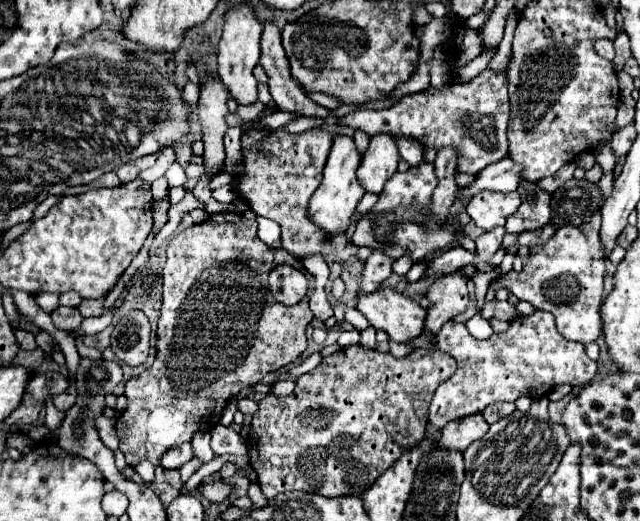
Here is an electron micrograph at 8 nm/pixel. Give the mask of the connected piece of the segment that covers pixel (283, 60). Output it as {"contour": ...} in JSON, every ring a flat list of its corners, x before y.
{"contour":[[265,23,261,35,261,61,259,61,269,77,269,91,281,111,297,113,301,117,327,117,329,111,317,103,313,103,305,91,293,81,289,73,289,59,285,57,281,45,281,31,273,23]]}

